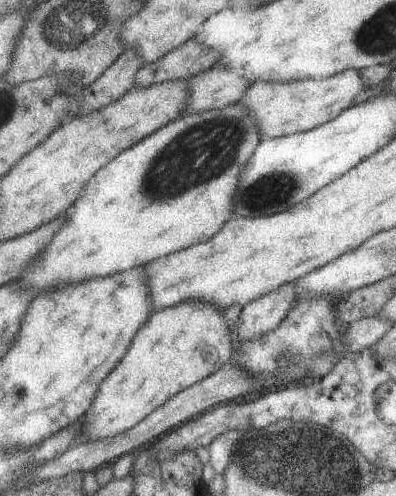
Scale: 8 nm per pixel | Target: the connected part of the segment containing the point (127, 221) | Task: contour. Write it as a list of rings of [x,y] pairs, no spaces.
[[[242,103],[178,116],[125,148],[89,178],[79,197],[66,210],[65,222],[16,281],[36,296],[51,286],[142,267],[154,259],[212,238],[228,219],[234,217],[233,199],[241,172],[262,139],[257,120]]]

